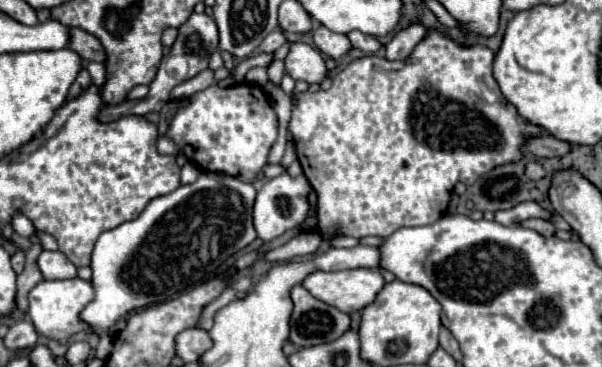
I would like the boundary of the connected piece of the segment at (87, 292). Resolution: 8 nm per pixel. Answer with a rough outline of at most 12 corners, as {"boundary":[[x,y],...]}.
{"boundary":[[79,277],[41,281],[29,293],[39,335],[67,345],[87,331],[81,311],[93,299]]}

